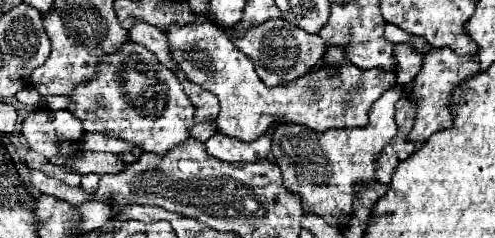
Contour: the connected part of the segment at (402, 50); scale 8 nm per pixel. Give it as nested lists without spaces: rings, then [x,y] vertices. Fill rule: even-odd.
[[[397,45],[395,47],[395,55],[397,55],[397,83],[405,85],[409,81],[413,81],[413,77],[419,73],[421,63],[423,63],[423,55],[409,51],[407,45]]]

